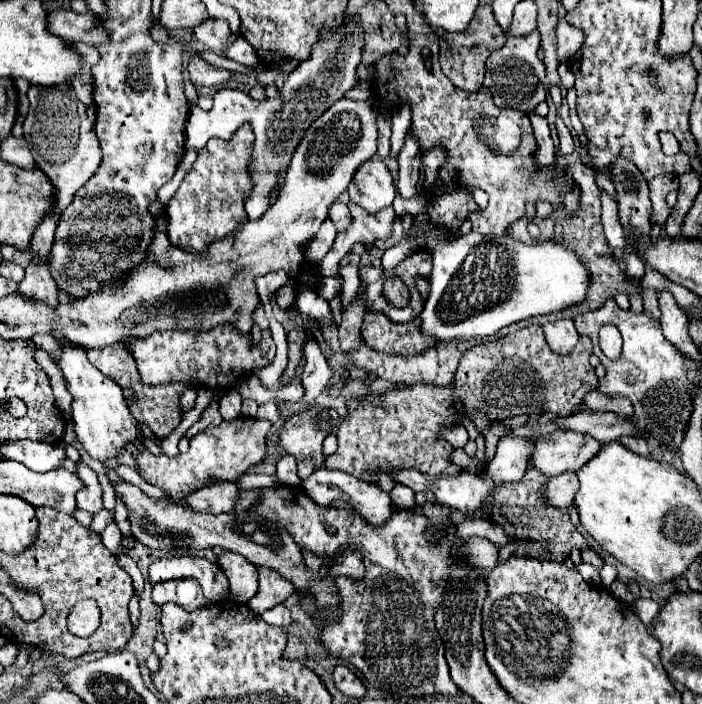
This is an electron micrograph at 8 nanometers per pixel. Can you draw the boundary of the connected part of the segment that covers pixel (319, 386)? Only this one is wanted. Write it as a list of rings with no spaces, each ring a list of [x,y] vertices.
[[[309,336],[303,342],[303,358],[305,358],[305,370],[301,374],[301,382],[305,386],[303,400],[311,404],[321,394],[321,390],[327,386],[331,378],[331,368],[327,364],[327,358],[323,356],[323,350],[319,348],[313,336]]]

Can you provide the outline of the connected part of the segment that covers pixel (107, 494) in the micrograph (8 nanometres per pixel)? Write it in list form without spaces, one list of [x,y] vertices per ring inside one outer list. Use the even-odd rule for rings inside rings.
[[[104,474],[98,475],[98,480],[101,482],[103,504],[107,510],[113,510],[115,508],[115,488],[113,488],[111,480]]]

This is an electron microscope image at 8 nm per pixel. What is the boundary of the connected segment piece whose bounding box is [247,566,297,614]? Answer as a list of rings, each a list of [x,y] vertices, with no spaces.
[[[259,566],[259,592],[256,596],[251,598],[247,605],[255,614],[261,614],[277,604],[283,604],[287,600],[287,596],[291,594],[297,594],[297,590],[293,588],[293,584],[283,578],[281,574],[277,574],[275,570],[269,570],[269,568],[263,568]]]

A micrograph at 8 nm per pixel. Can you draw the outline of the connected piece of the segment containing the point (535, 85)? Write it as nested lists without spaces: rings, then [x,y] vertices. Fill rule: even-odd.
[[[533,30],[523,38],[507,38],[503,48],[493,52],[487,60],[487,72],[483,86],[491,90],[493,100],[501,108],[511,110],[529,110],[535,108],[541,100],[545,100],[545,64],[537,56],[539,50],[539,32]]]

